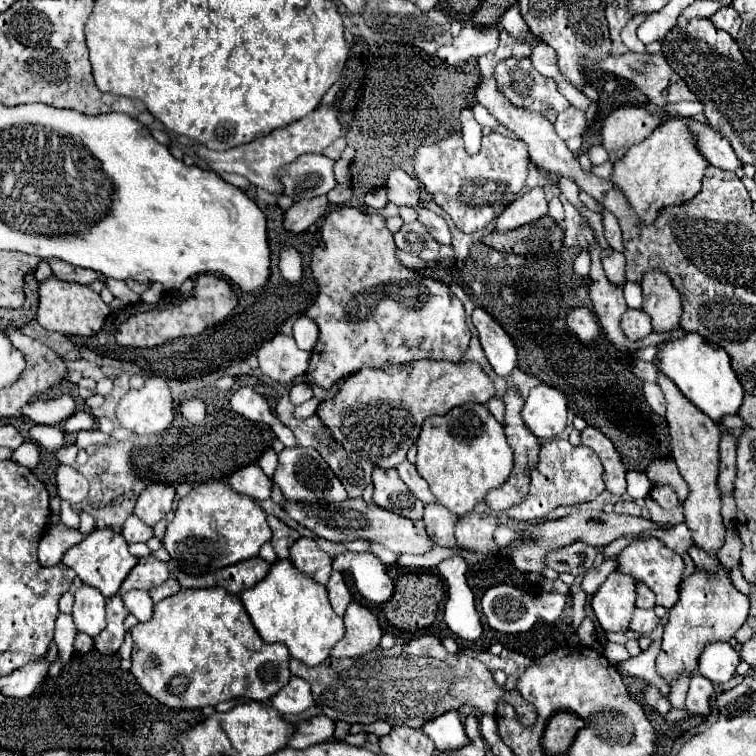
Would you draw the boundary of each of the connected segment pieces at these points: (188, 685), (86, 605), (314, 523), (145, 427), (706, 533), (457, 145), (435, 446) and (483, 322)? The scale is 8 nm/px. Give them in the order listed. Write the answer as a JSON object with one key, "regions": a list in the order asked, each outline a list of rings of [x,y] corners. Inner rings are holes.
{"regions":[[[[209,588],[209,590],[181,590],[177,592],[175,596],[169,596],[165,598],[163,602],[155,604],[155,612],[153,612],[153,618],[149,622],[143,622],[143,624],[137,624],[131,628],[131,634],[133,634],[133,640],[135,640],[135,646],[133,646],[133,676],[137,678],[139,686],[151,694],[153,698],[157,698],[159,702],[171,706],[171,708],[203,708],[203,706],[217,706],[219,702],[225,702],[225,700],[231,700],[235,696],[243,696],[243,698],[249,698],[249,700],[267,700],[271,696],[275,696],[291,678],[291,672],[289,672],[289,652],[285,648],[285,644],[267,644],[263,642],[263,638],[257,634],[255,626],[251,624],[251,618],[249,614],[245,612],[243,608],[243,602],[239,596],[235,594],[229,594],[225,592],[225,588]]],[[[81,586],[75,592],[73,620],[79,632],[89,634],[91,638],[99,636],[105,630],[105,598],[91,586]]],[[[347,498],[341,504],[305,504],[295,500],[283,500],[281,508],[295,522],[331,542],[351,542],[365,538],[383,544],[395,554],[425,554],[433,548],[433,540],[427,536],[423,520],[407,520],[395,512],[383,510],[377,504],[367,504],[363,498]]],[[[147,378],[141,390],[129,390],[115,412],[121,426],[135,434],[159,434],[175,418],[171,390],[161,378]]],[[[659,374],[659,386],[665,392],[667,398],[667,422],[669,422],[669,434],[671,434],[671,454],[673,460],[689,484],[689,498],[685,500],[685,524],[693,534],[693,542],[701,548],[705,548],[709,554],[717,556],[717,550],[725,542],[725,526],[721,520],[721,498],[717,492],[717,470],[719,470],[719,438],[721,430],[709,416],[705,416],[701,410],[697,410],[681,392],[679,388]]],[[[459,132],[417,148],[413,158],[415,176],[433,200],[451,216],[461,232],[475,232],[485,228],[507,204],[511,204],[523,190],[529,168],[529,154],[523,140],[503,134],[483,136],[479,154],[469,156],[465,152]]],[[[465,404],[465,406],[453,408],[445,416],[429,416],[423,422],[423,430],[417,440],[417,464],[415,466],[417,466],[417,472],[421,474],[421,478],[427,480],[427,484],[429,484],[431,492],[437,496],[439,504],[449,508],[453,514],[463,516],[463,514],[471,512],[475,508],[475,504],[481,502],[491,488],[497,488],[507,480],[507,476],[513,468],[513,450],[507,444],[503,426],[491,416],[487,406]]],[[[481,308],[473,310],[473,326],[479,332],[481,346],[485,350],[487,360],[491,362],[497,376],[507,378],[517,364],[517,348],[509,334]]]]}

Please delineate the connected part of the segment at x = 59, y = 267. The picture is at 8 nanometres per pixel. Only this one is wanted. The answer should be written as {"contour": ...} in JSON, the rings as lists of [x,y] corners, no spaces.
{"contour":[[[47,260],[51,270],[53,270],[53,276],[55,278],[61,278],[65,282],[77,282],[77,284],[91,284],[95,278],[99,278],[97,272],[93,270],[83,270],[83,268],[77,268],[77,266],[71,266],[71,264],[65,264],[63,260]]]}

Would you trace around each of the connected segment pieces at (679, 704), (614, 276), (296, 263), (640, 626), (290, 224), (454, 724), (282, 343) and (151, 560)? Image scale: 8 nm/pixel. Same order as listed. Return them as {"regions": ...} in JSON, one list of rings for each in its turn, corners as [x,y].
{"regions":[[[[681,674],[679,678],[675,678],[671,682],[671,692],[669,692],[669,700],[675,708],[683,708],[685,706],[685,694],[689,688],[689,674]]],[[[601,250],[603,270],[613,284],[625,284],[625,256],[615,250]]],[[[283,248],[281,250],[281,260],[279,260],[279,270],[281,276],[289,282],[297,282],[303,276],[303,268],[301,268],[301,254],[295,248]]],[[[637,610],[637,612],[633,612],[633,622],[629,622],[629,630],[645,636],[657,626],[657,622],[659,622],[659,618],[655,616],[653,610]]],[[[319,196],[313,200],[299,200],[283,214],[283,228],[291,234],[305,232],[313,222],[325,216],[327,212],[327,198]]],[[[449,710],[441,716],[435,716],[433,720],[429,720],[423,726],[423,730],[435,742],[435,746],[443,752],[459,750],[461,746],[465,746],[469,742],[469,738],[465,736],[463,724],[459,720],[457,710]]],[[[277,334],[256,352],[259,368],[275,382],[287,384],[303,376],[309,366],[309,352],[299,350],[293,336]]],[[[143,556],[143,558],[139,558],[133,572],[129,572],[125,582],[121,584],[121,594],[127,590],[133,590],[133,588],[149,592],[151,588],[163,584],[167,578],[169,578],[167,562],[159,562],[155,556]]]]}

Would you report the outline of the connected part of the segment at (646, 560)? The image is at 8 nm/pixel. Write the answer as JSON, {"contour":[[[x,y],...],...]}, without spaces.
{"contour":[[[649,536],[645,540],[637,540],[631,542],[621,554],[619,554],[619,572],[625,574],[633,574],[635,578],[639,578],[641,582],[645,582],[657,596],[655,604],[663,606],[667,610],[671,610],[675,606],[675,602],[679,600],[679,584],[681,584],[681,576],[683,576],[683,560],[677,552],[665,548],[665,544],[661,544],[657,538]]]}

